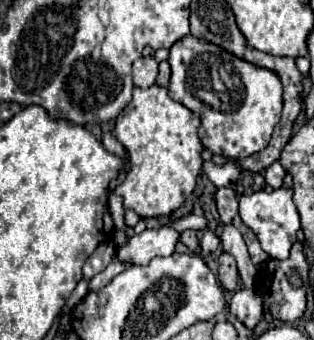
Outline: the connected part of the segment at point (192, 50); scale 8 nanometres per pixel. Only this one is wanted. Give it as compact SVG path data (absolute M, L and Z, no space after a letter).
M194 36L180 38L168 56L172 80L170 98L184 104L200 118L200 142L212 154L224 158L248 158L264 150L282 114L282 84L270 70L256 68L216 44Z

